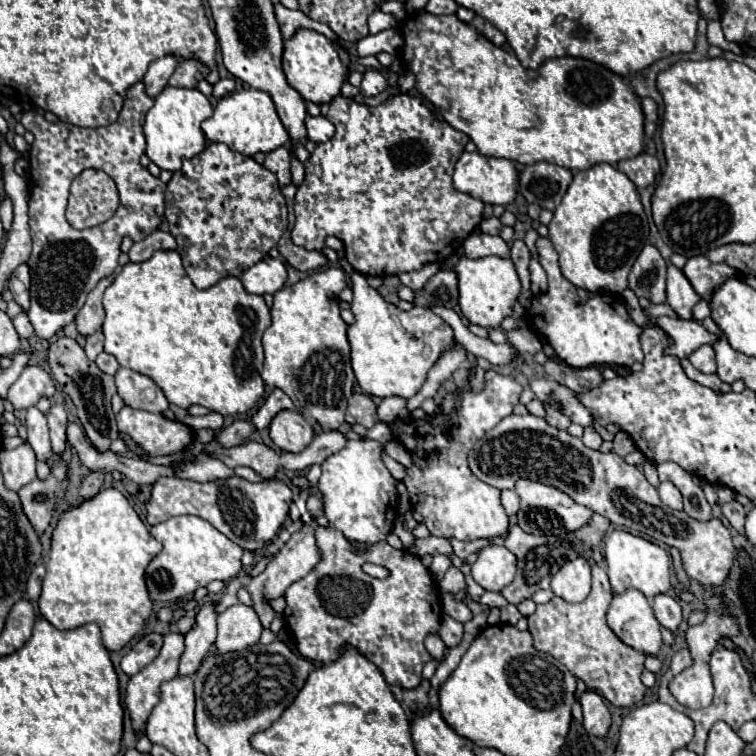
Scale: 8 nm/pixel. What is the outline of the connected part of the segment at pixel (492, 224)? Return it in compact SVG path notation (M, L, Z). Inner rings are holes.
M489 218L489 220L483 220L481 222L481 226L479 226L485 234L491 234L491 236L497 236L499 232L501 232L501 228L503 228L503 224L499 222L499 218Z

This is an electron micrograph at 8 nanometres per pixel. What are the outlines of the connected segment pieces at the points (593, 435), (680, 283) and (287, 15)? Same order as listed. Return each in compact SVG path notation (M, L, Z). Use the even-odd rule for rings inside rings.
M585 428L585 434L583 434L581 440L587 448L593 448L593 450L599 450L599 446L603 444L603 438L593 428Z
M667 266L667 304L675 310L677 318L693 320L693 306L701 300L701 296L693 290L685 274L675 268Z
M281 2L275 4L275 16L277 16L277 22L281 26L281 34L283 38L291 38L299 28L311 28L319 34L325 34L329 40L333 42L341 42L339 36L327 26L327 24L321 24L321 22L315 22L311 20L309 16L305 16L301 10L289 10L285 8Z

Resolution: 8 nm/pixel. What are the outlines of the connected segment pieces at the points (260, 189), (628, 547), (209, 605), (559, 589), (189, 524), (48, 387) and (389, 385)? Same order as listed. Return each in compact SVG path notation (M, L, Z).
M211 142L195 158L185 158L183 168L173 172L165 190L165 218L169 222L169 232L177 240L177 252L181 254L187 276L199 290L207 290L221 278L241 276L249 266L267 256L287 230L287 204L279 190L277 176L271 170L257 164L251 156Z
M613 530L605 542L605 562L607 562L607 574L611 580L613 592L621 592L625 588L637 588L647 598L669 592L671 556L665 548L661 548L641 536L633 536L625 530Z
M205 602L197 610L197 618L191 632L185 636L185 652L181 656L179 676L191 676L197 672L201 660L207 656L211 644L215 642L217 636L215 626L217 626L215 602Z
M575 558L559 568L551 580L551 592L565 602L583 602L591 590L591 566L585 558Z
M175 516L151 528L151 536L161 540L163 550L149 562L145 582L153 602L175 602L207 586L211 580L227 582L241 572L243 548L197 516Z
M25 366L21 376L11 384L7 392L7 400L15 406L15 410L27 410L39 402L41 396L53 398L55 384L51 376L39 366Z
M351 272L351 282L355 322L347 326L347 338L351 344L351 366L361 390L377 398L393 394L407 398L417 394L429 368L445 350L453 348L451 326L429 308L413 306L409 312L401 312L397 306L385 302L361 272Z

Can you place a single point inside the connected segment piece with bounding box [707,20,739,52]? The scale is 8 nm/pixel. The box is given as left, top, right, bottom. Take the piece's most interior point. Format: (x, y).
(714, 33)

